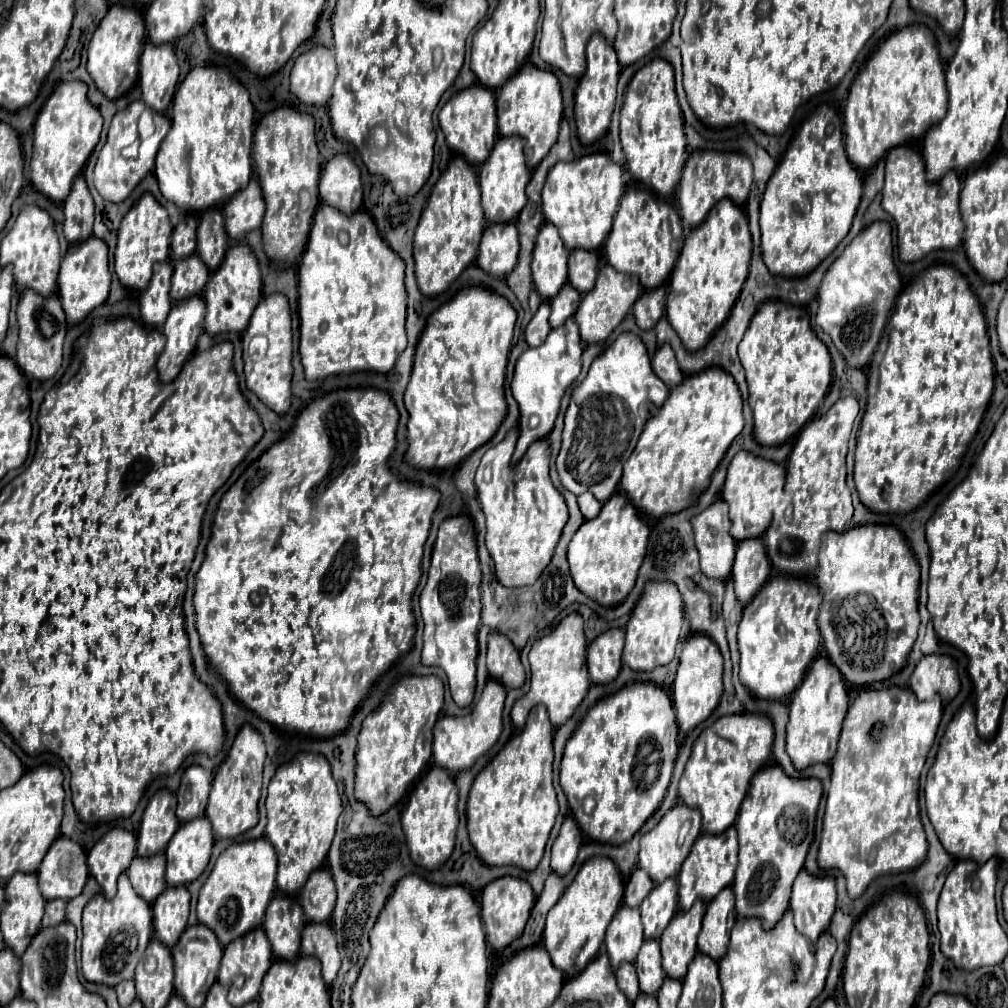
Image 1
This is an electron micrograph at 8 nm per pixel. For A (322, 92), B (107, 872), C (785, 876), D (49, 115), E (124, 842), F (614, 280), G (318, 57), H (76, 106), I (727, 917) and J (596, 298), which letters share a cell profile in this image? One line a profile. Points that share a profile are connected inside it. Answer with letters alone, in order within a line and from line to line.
A G
B E
C
D H
F J
I

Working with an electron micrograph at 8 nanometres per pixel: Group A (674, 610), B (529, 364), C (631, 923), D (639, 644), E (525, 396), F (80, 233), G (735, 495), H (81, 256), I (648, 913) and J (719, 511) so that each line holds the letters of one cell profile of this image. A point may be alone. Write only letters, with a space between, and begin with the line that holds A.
A D
B E
C
F
G
H
I
J

